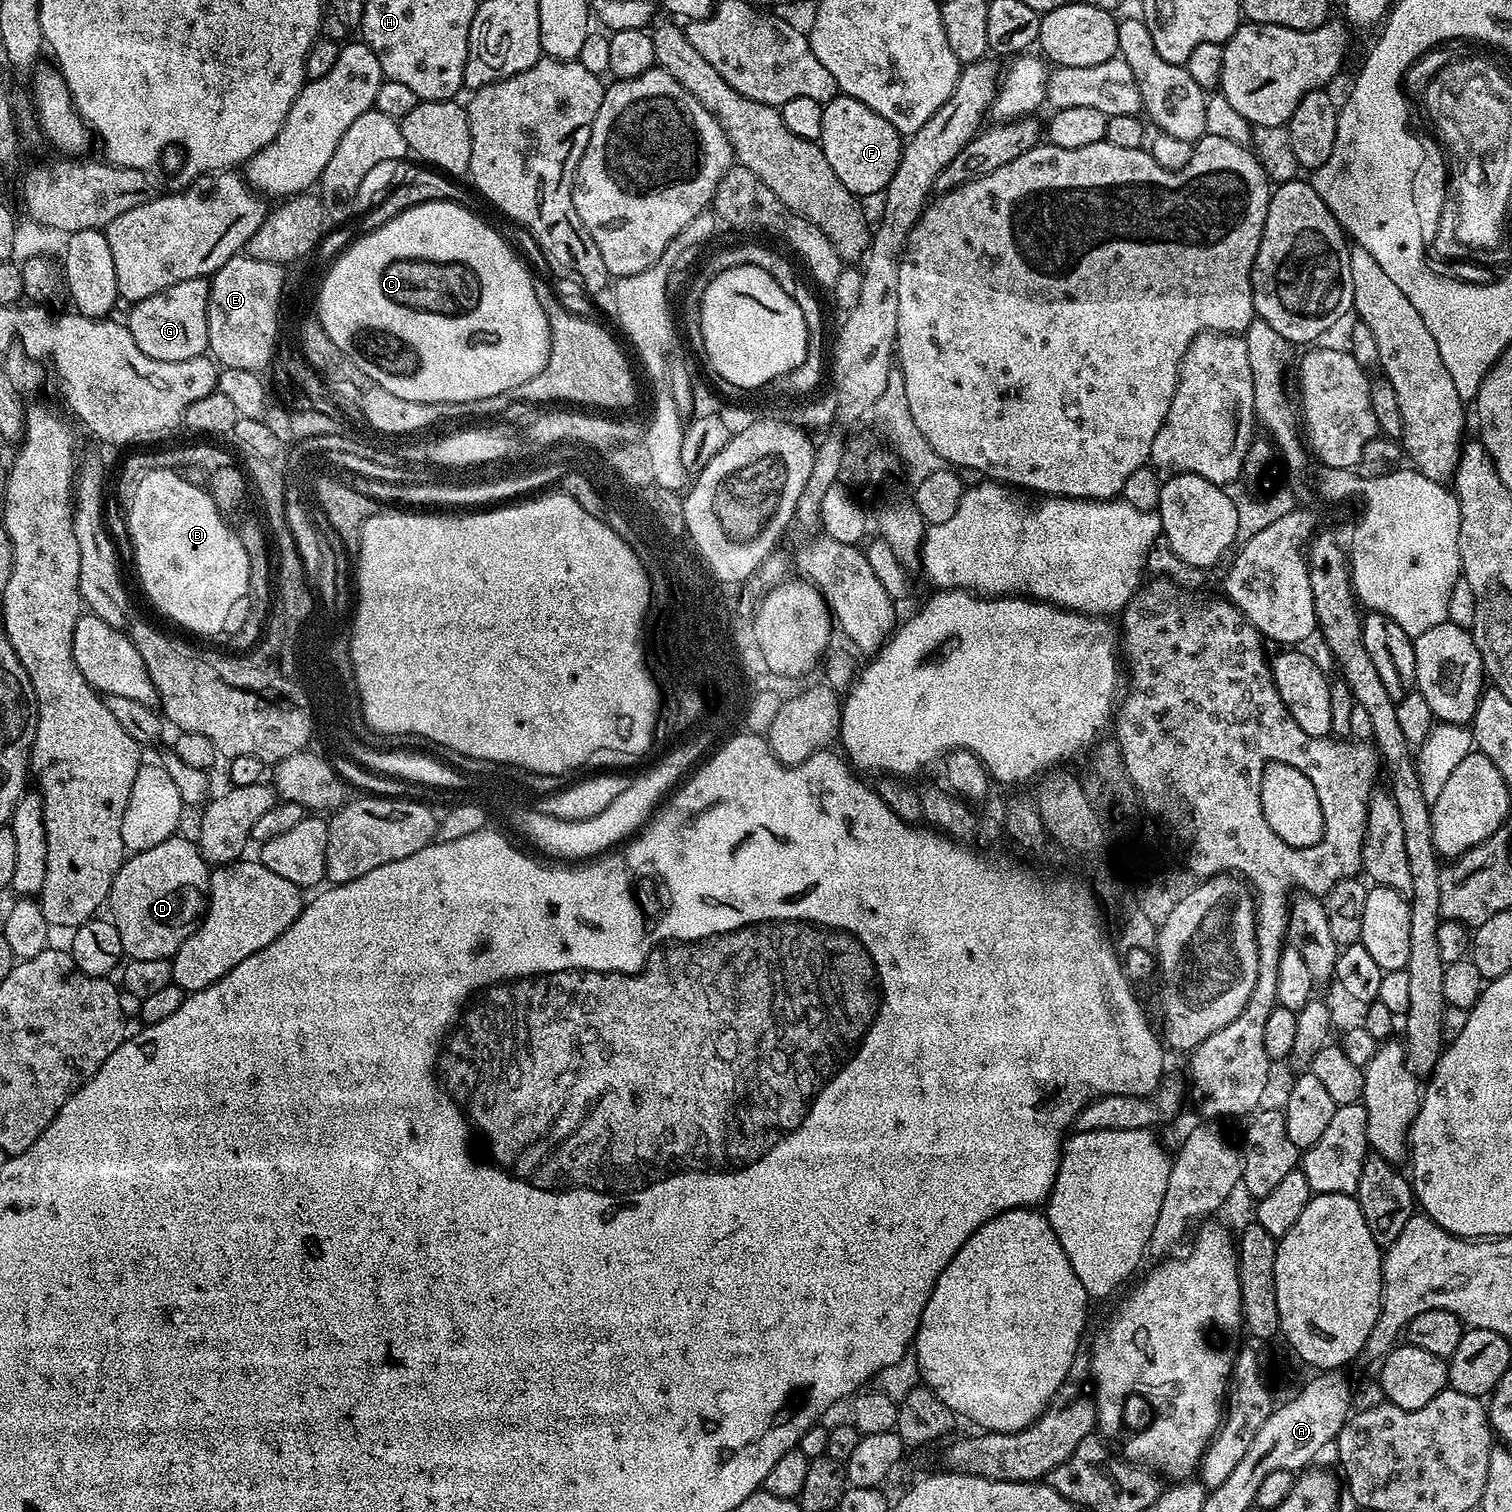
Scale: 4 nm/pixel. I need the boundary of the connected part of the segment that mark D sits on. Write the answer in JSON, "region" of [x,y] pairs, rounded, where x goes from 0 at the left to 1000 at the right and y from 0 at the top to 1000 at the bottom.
{"region":[[[117,552],[104,557],[104,560],[99,560],[99,562],[88,563],[83,568],[71,589],[70,601],[74,603],[73,608],[78,615],[78,620],[81,620],[83,633],[111,635],[135,608],[138,595],[139,572],[129,555],[124,556],[121,552]]]}

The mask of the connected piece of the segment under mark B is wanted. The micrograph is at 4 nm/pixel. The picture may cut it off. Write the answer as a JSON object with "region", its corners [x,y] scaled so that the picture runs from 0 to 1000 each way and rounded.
{"region":[[[103,310],[96,312],[87,323],[87,331],[83,334],[85,356],[89,363],[89,372],[93,376],[108,376],[108,386],[101,386],[98,392],[104,404],[119,405],[119,413],[132,421],[143,421],[151,412],[151,408],[161,397],[165,382],[165,372],[155,349],[150,347],[142,335],[140,327],[126,320],[124,314],[114,310]]]}

